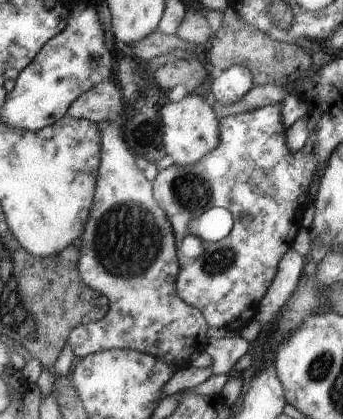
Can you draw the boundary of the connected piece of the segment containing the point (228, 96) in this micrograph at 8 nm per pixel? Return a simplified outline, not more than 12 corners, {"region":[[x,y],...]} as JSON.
{"region":[[231,66],[211,79],[217,103],[237,104],[254,86],[246,66]]}

